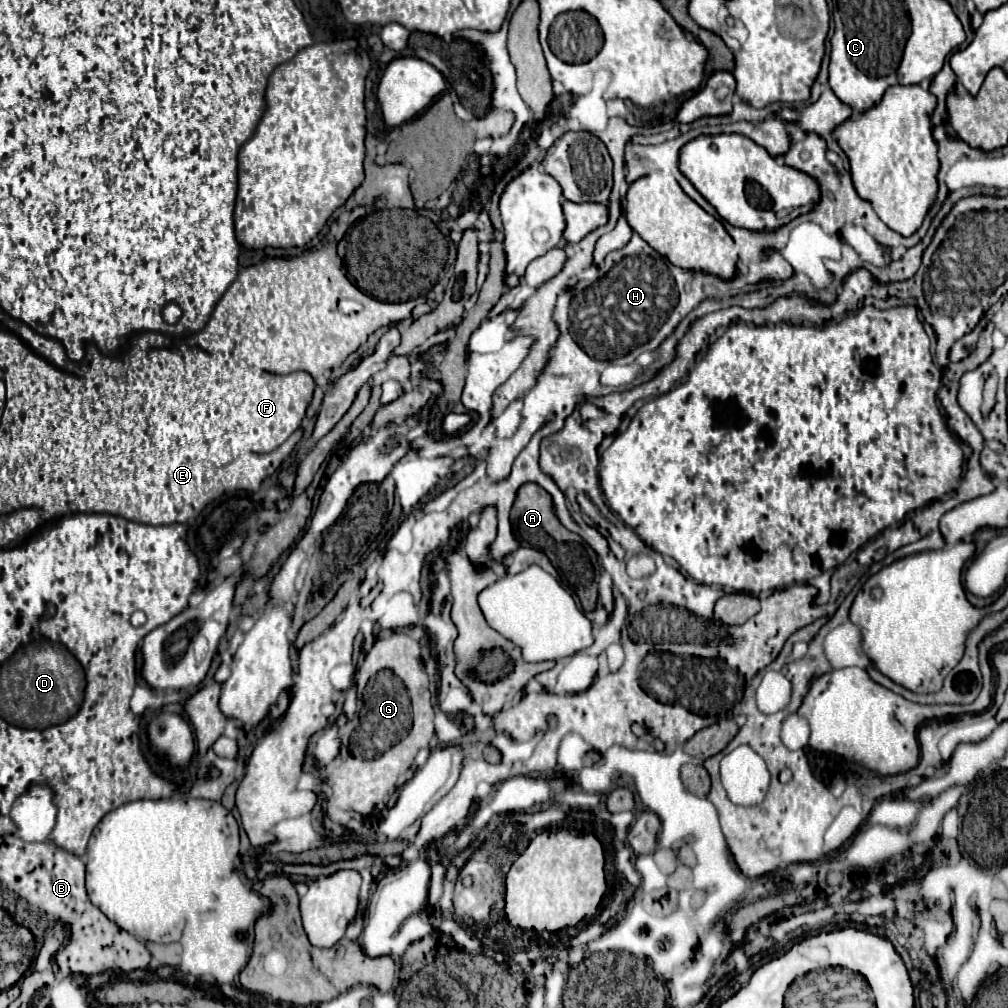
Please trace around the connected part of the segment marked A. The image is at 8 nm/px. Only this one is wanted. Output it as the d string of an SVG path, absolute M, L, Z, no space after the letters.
M526 483L518 489L514 507L510 511L512 531L522 547L532 547L542 553L546 553L552 559L552 565L558 569L562 585L572 593L578 595L584 611L594 611L598 601L598 575L600 565L596 563L596 553L590 549L590 545L576 533L568 531L558 517L554 515L552 497L536 483Z

